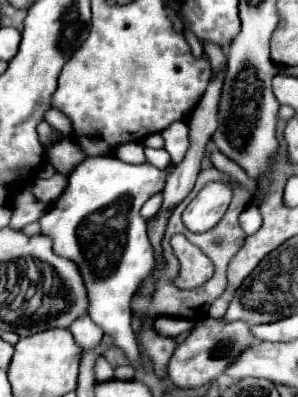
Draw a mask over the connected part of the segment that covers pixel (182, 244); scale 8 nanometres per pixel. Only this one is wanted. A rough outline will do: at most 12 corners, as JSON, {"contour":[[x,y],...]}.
{"contour":[[184,235],[172,237],[180,261],[176,285],[194,289],[214,274],[210,259]]}

